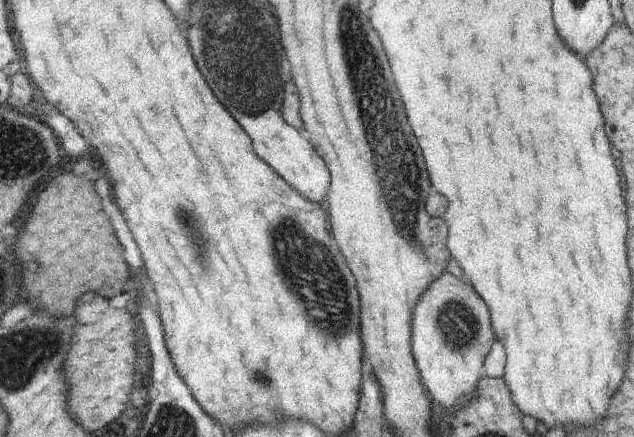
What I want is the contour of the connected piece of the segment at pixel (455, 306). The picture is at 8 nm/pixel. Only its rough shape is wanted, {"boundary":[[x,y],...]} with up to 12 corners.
{"boundary":[[443,272],[413,311],[421,383],[467,405],[494,337],[470,283]]}

